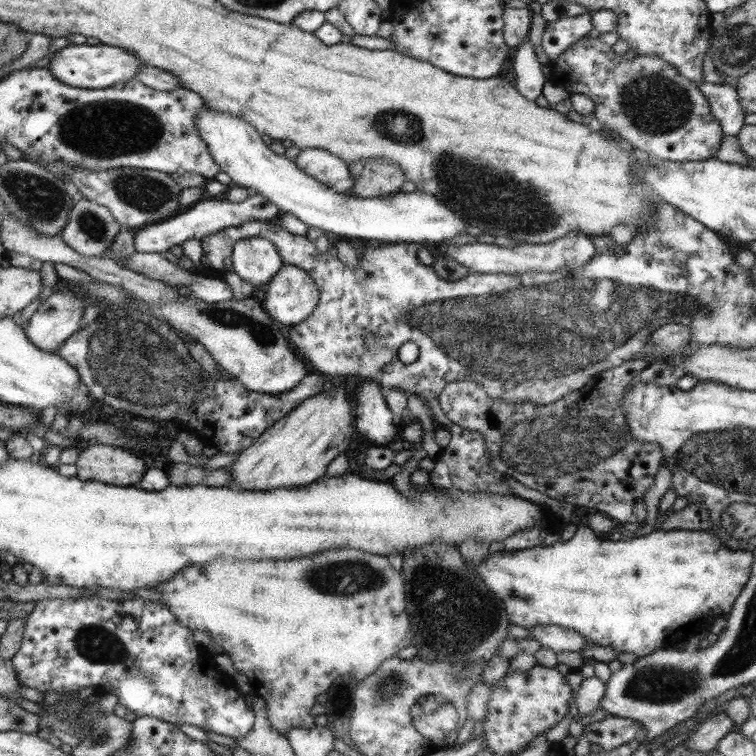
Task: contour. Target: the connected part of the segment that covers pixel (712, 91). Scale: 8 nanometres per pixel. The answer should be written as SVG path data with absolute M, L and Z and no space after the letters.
M701 82L701 84L697 84L697 88L707 98L709 106L711 106L711 114L719 122L723 134L735 138L739 128L743 126L743 118L745 118L745 112L737 100L735 88L731 88L729 84L715 86L709 82Z

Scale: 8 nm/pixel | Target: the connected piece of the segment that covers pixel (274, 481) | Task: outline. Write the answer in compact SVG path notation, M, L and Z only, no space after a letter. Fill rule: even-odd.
M335 380L333 388L329 392L319 392L317 396L303 400L297 408L293 408L293 412L289 412L289 416L283 416L281 420L277 420L277 424L273 424L273 428L267 428L265 434L261 434L261 438L257 438L257 442L253 446L249 446L247 450L239 452L239 458L229 466L231 468L231 484L227 488L233 490L249 490L249 492L261 492L261 490L279 490L279 488L301 488L307 484L313 484L315 480L319 480L327 466L337 458L343 456L343 452L347 450L349 442L353 436L353 412L351 412L351 404L349 398L345 396L345 386L343 380ZM341 434L341 442L331 448L331 440L337 438Z

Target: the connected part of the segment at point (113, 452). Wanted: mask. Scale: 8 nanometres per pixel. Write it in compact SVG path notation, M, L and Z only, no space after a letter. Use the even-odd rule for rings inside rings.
M91 444L75 460L79 480L103 482L109 486L135 488L143 480L145 464L141 458L121 448Z

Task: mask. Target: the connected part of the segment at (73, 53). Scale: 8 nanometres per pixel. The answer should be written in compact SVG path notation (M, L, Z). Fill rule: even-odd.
M105 44L67 46L55 54L49 54L49 60L51 60L49 70L55 74L57 80L61 80L67 86L85 88L85 90L103 90L103 88L111 88L117 82L127 84L141 72L141 60L133 52Z

